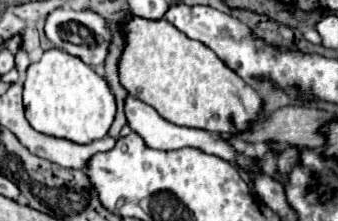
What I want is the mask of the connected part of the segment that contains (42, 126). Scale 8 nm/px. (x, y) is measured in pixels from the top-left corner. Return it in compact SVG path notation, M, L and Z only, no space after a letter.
M59 48L47 50L39 62L29 64L23 104L25 116L37 132L65 138L75 144L89 144L107 136L117 114L117 102L109 84L81 58Z

